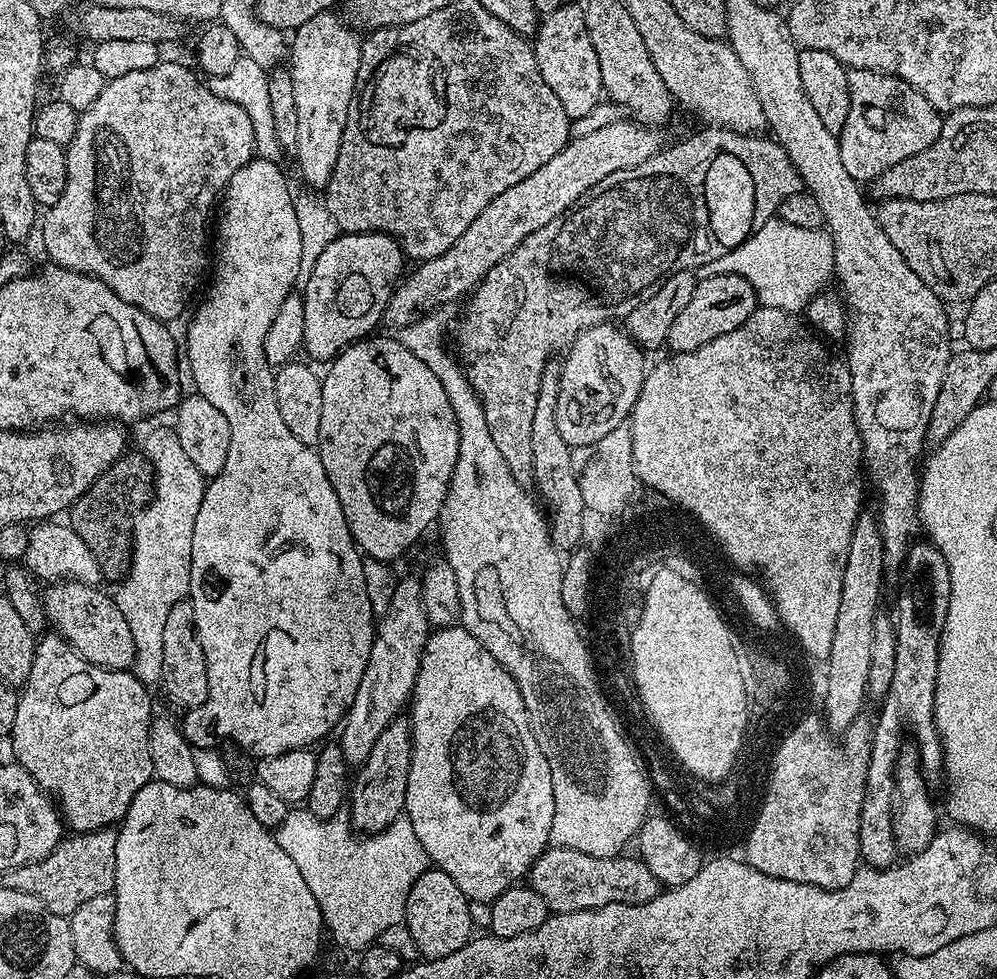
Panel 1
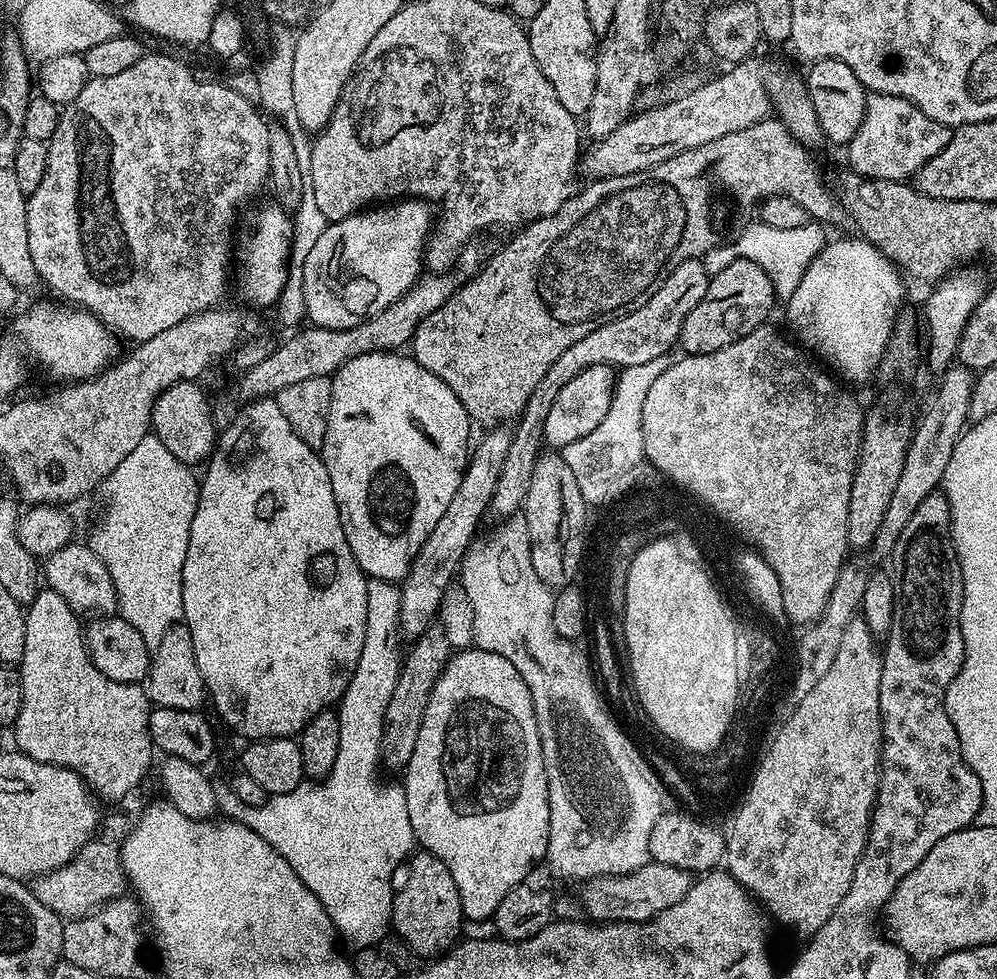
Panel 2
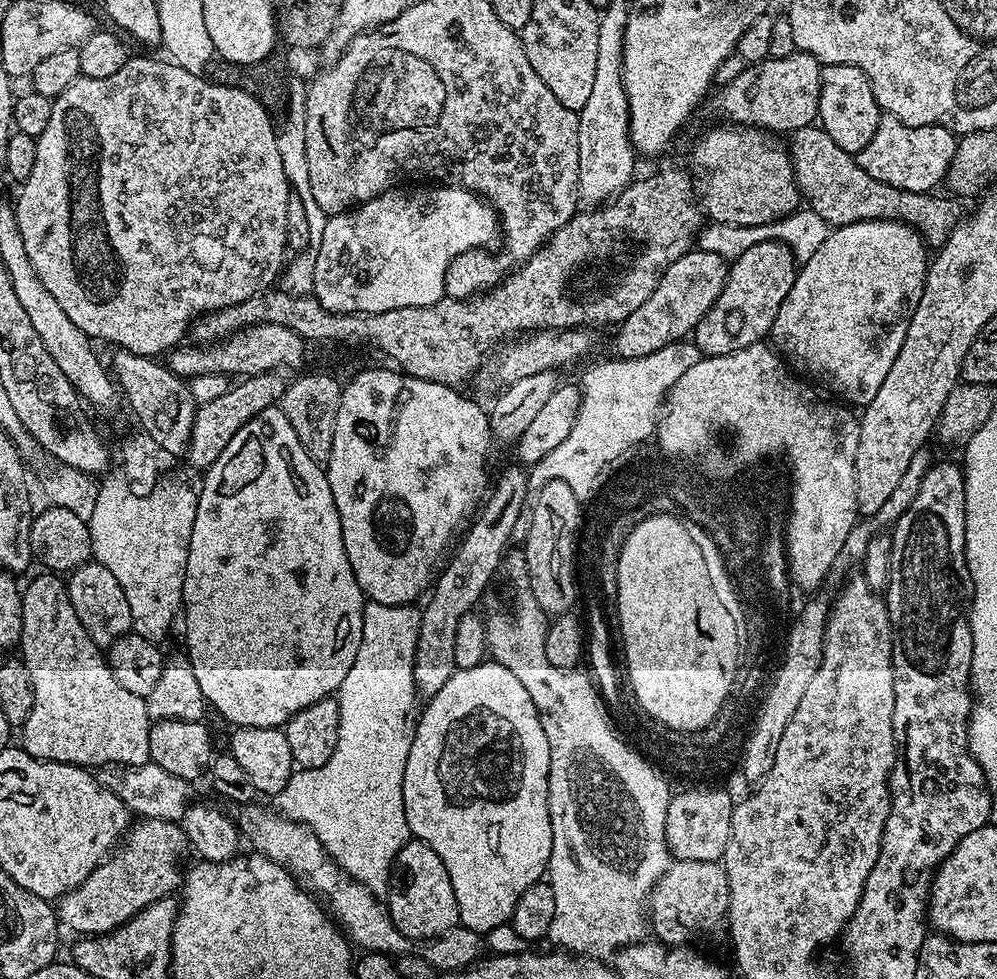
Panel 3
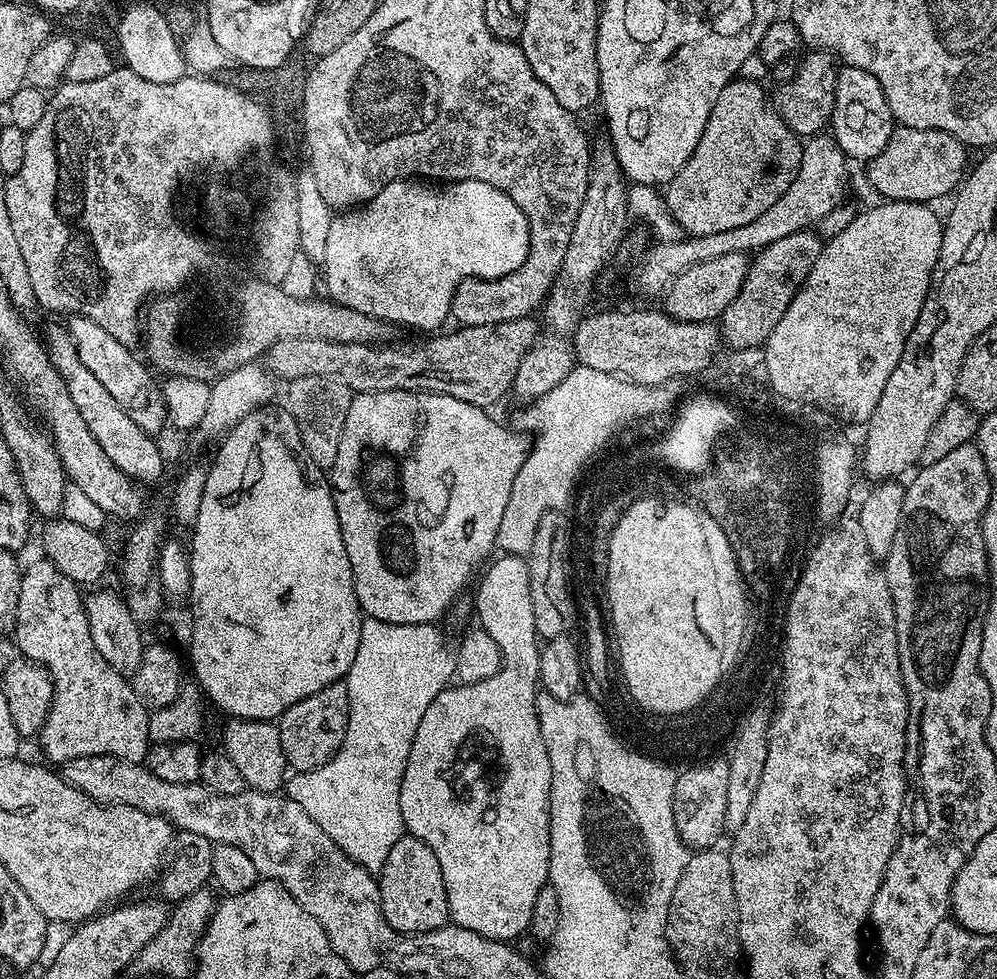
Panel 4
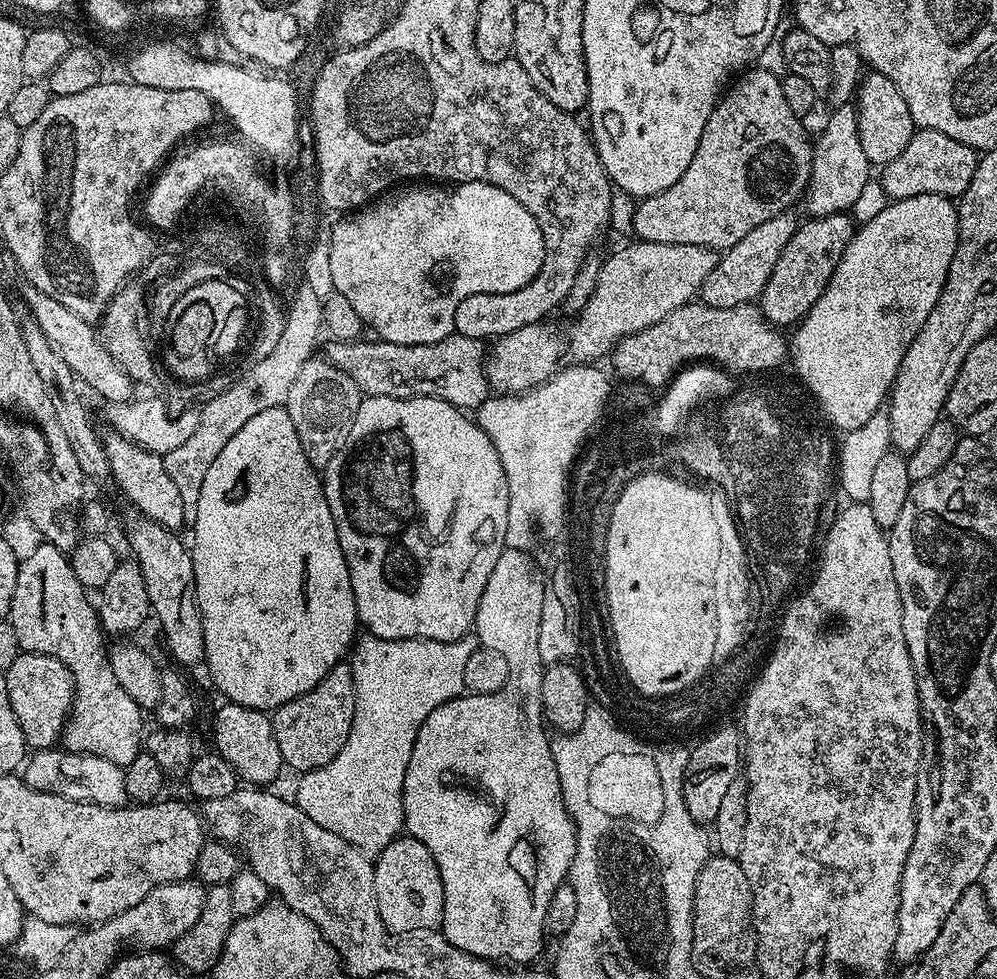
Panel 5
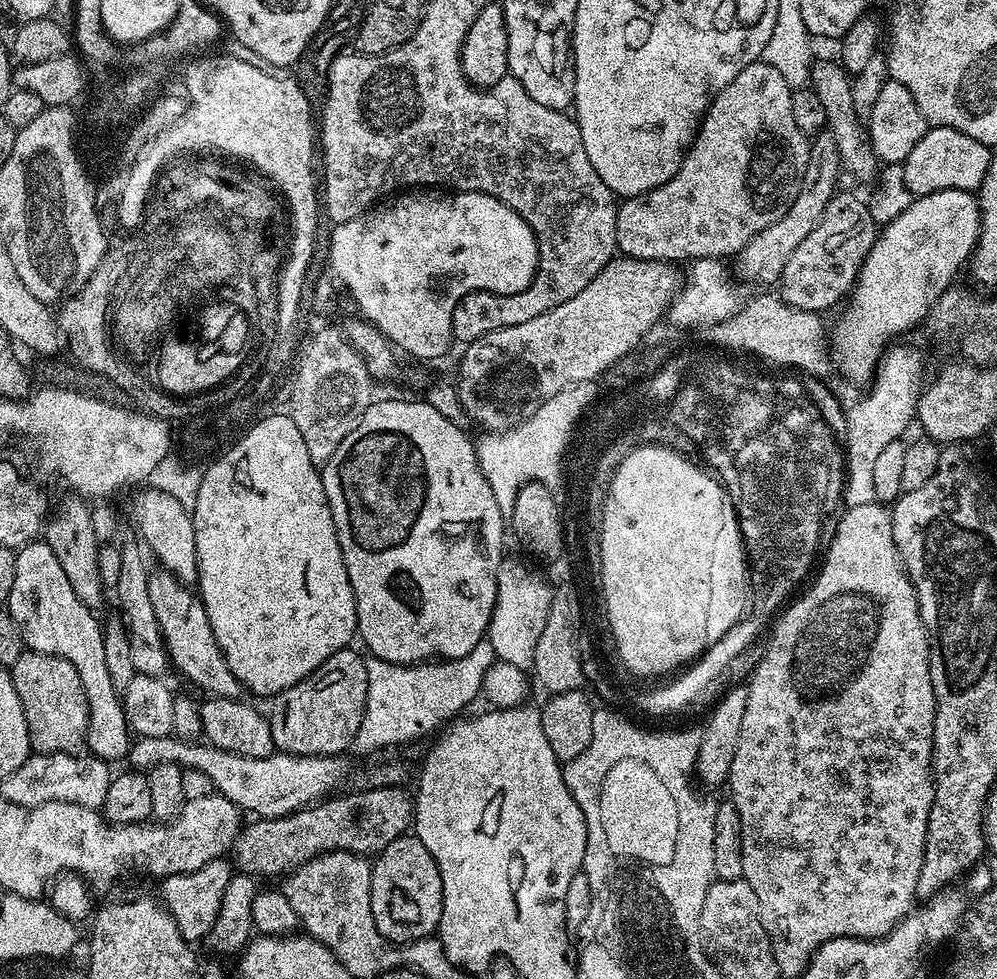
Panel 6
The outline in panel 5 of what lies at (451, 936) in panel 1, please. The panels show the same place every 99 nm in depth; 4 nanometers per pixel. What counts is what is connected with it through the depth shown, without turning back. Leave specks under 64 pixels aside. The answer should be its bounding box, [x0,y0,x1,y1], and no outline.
[374,834,444,932]

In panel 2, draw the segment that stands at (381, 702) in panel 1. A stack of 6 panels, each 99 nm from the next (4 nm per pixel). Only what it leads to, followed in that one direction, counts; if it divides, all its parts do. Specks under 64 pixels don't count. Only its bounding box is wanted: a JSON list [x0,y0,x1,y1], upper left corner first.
[400,426,512,638]

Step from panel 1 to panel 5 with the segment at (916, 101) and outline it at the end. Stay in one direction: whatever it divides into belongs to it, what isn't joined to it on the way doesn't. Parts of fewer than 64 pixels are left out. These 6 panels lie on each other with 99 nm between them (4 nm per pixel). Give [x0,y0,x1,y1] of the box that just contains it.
[878,128,977,201]

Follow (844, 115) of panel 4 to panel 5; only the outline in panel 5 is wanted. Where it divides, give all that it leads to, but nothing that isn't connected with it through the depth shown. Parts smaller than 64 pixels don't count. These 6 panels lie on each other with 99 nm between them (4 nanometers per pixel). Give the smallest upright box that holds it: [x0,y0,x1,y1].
[854,71,918,166]

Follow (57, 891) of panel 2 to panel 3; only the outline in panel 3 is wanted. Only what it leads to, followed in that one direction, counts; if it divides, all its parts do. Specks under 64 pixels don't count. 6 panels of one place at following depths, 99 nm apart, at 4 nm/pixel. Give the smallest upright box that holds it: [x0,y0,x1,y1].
[58,818,190,937]

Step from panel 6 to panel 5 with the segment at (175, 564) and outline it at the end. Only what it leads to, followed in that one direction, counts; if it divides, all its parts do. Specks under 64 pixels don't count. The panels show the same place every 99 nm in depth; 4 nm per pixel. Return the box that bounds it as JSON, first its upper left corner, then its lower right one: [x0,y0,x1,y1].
[103,434,185,530]

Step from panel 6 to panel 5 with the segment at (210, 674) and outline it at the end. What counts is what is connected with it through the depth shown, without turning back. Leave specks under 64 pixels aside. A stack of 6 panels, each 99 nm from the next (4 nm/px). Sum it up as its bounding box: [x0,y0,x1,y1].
[124,507,204,664]

